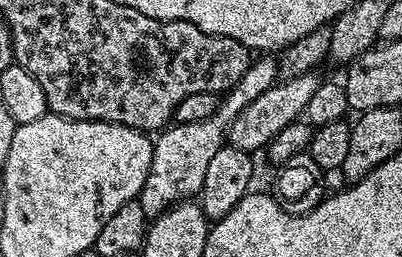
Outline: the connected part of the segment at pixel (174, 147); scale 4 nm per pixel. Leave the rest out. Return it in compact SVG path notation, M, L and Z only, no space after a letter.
M256 58L251 68L243 74L243 80L220 98L218 109L209 117L205 117L205 121L175 123L154 136L151 172L149 177L145 177L145 185L138 198L141 209L147 216L162 215L168 207L198 196L203 190L209 161L217 154L217 149L225 146L227 128L233 125L237 113L241 113L241 109L245 109L249 101L257 101L257 97L261 97L265 89L275 86L278 79L279 65L274 58Z

